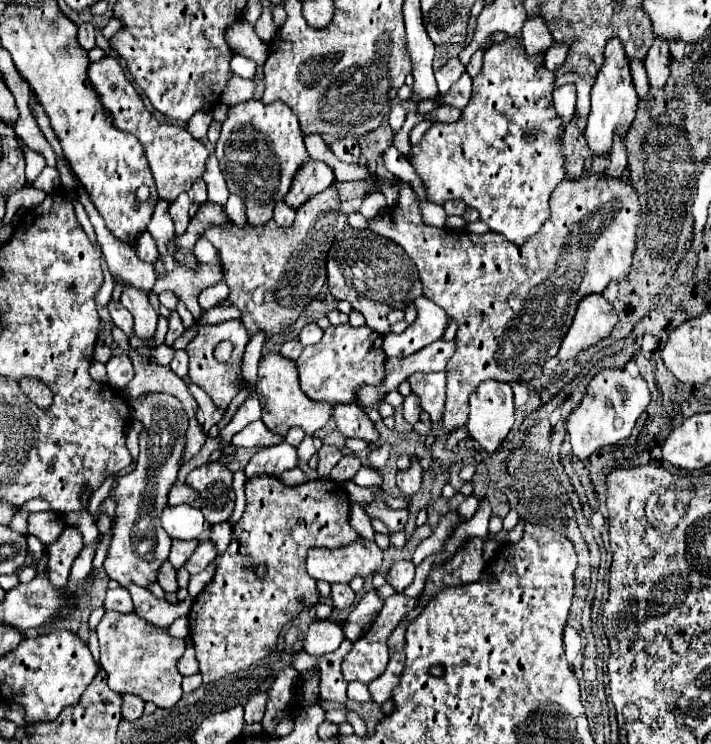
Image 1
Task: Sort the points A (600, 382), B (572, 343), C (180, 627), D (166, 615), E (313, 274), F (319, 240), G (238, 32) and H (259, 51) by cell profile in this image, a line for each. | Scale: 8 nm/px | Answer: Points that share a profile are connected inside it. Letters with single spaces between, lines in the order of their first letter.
A
B
C
D
E F
G H

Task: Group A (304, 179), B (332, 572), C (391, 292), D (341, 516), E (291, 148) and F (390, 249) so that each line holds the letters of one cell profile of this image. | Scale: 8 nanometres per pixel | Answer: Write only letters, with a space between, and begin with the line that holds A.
A
B
C F
D
E

